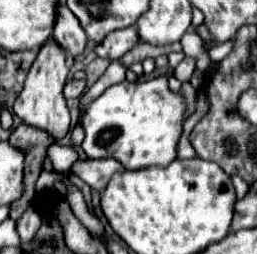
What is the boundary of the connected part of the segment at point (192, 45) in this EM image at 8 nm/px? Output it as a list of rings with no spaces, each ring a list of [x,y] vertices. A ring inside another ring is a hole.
[[[186,31],[180,43],[182,43],[182,47],[184,47],[184,53],[190,55],[190,57],[194,57],[194,59],[198,61],[196,69],[198,69],[198,71],[206,71],[208,65],[210,65],[210,57],[208,57],[208,53],[204,51],[204,41],[202,41],[194,31]]]

